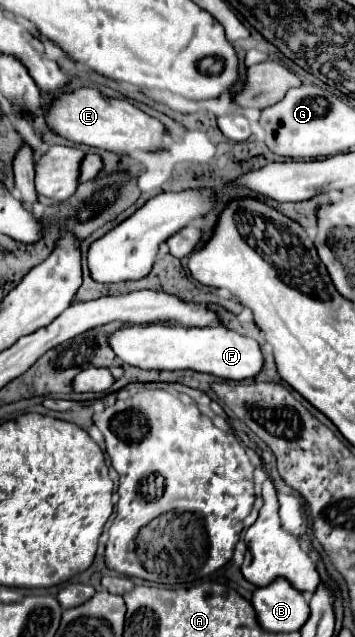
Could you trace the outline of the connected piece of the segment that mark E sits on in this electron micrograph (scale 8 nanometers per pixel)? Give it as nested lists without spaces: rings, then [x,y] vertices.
[[[80,88],[74,92],[64,92],[52,102],[50,110],[46,110],[40,116],[50,124],[50,128],[56,134],[76,144],[102,148],[114,154],[130,154],[134,150],[162,152],[164,150],[162,138],[168,134],[168,128],[160,120],[148,116],[140,108],[132,106],[128,100],[106,98],[96,88]]]

